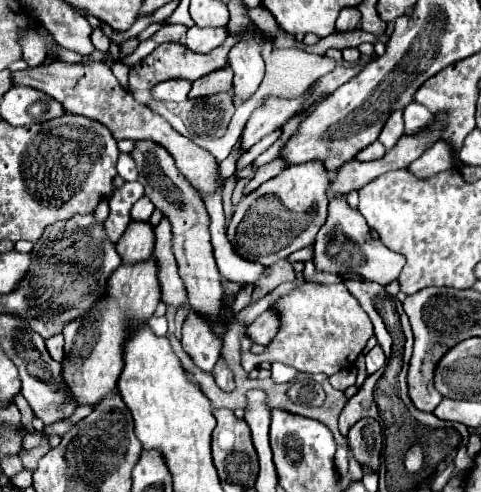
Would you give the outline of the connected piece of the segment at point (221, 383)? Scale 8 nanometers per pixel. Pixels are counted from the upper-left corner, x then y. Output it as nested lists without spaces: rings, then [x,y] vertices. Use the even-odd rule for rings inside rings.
[[[222,355],[218,357],[218,363],[214,365],[212,375],[214,375],[216,385],[218,385],[222,391],[234,391],[234,389],[236,389],[236,385],[234,385],[234,373],[228,369],[228,365],[224,363],[224,357],[222,357]]]

